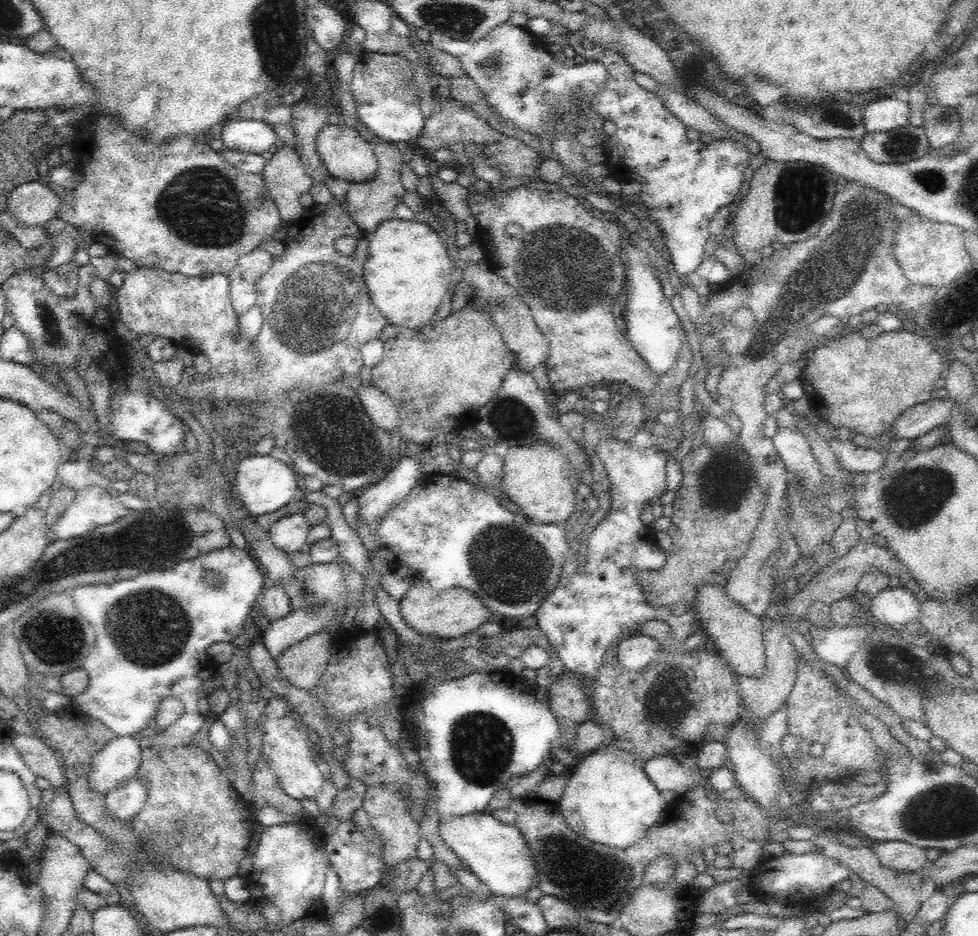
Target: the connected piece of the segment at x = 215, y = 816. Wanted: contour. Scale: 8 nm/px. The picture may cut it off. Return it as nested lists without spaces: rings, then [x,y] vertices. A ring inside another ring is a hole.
[[[152,745],[142,750],[141,766],[135,777],[142,780],[148,790],[142,809],[134,816],[132,823],[128,824],[134,832],[136,844],[132,846],[125,842],[113,844],[104,835],[100,835],[96,829],[82,823],[74,812],[73,802],[69,798],[66,786],[59,788],[54,799],[43,807],[44,823],[52,833],[64,835],[72,844],[75,844],[89,862],[90,869],[110,883],[118,883],[125,888],[128,888],[128,884],[134,880],[133,876],[150,863],[156,867],[168,865],[174,869],[190,872],[208,882],[210,880],[226,882],[236,875],[240,862],[247,856],[246,848],[256,829],[254,810],[250,808],[248,801],[238,795],[232,787],[228,774],[222,772],[208,752],[197,745],[173,748]]]

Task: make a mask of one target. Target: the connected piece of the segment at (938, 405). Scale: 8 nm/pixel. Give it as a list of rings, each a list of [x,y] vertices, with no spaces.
[[[938,397],[916,404],[896,418],[890,429],[892,437],[914,440],[937,427],[944,427],[954,406],[952,399]]]

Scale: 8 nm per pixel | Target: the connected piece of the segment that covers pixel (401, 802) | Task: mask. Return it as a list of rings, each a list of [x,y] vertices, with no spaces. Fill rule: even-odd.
[[[370,786],[366,790],[361,809],[368,814],[372,829],[381,839],[381,855],[386,864],[395,868],[404,861],[417,857],[420,841],[419,824],[411,816],[401,792],[390,786]]]

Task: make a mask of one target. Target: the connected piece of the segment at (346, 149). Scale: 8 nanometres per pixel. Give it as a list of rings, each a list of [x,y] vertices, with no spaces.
[[[328,123],[316,137],[316,148],[331,176],[350,182],[368,182],[376,174],[378,163],[373,148],[374,142],[366,141],[355,129],[344,123]]]

